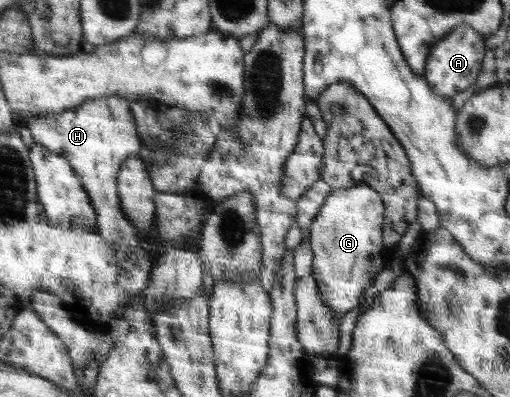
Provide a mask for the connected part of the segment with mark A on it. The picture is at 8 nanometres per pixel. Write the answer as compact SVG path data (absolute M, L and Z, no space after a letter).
M469 25L457 26L444 39L436 44L433 55L429 55L429 71L425 71L424 78L428 80L433 92L453 99L458 93L467 89L471 83L477 81L481 68L481 61L487 54L487 42L483 41L480 32L474 31Z

